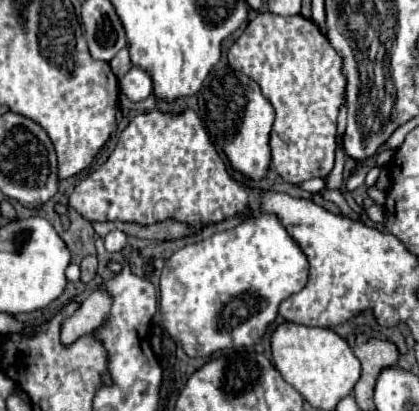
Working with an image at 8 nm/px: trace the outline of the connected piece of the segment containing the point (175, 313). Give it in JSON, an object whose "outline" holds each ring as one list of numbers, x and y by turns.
{"outline":[[260,215,238,223,234,229,176,251,160,273,160,313,168,335,180,341,190,357,206,357,218,349,250,347,262,339,278,315,278,305,298,293,308,281,308,261,274,215]]}

